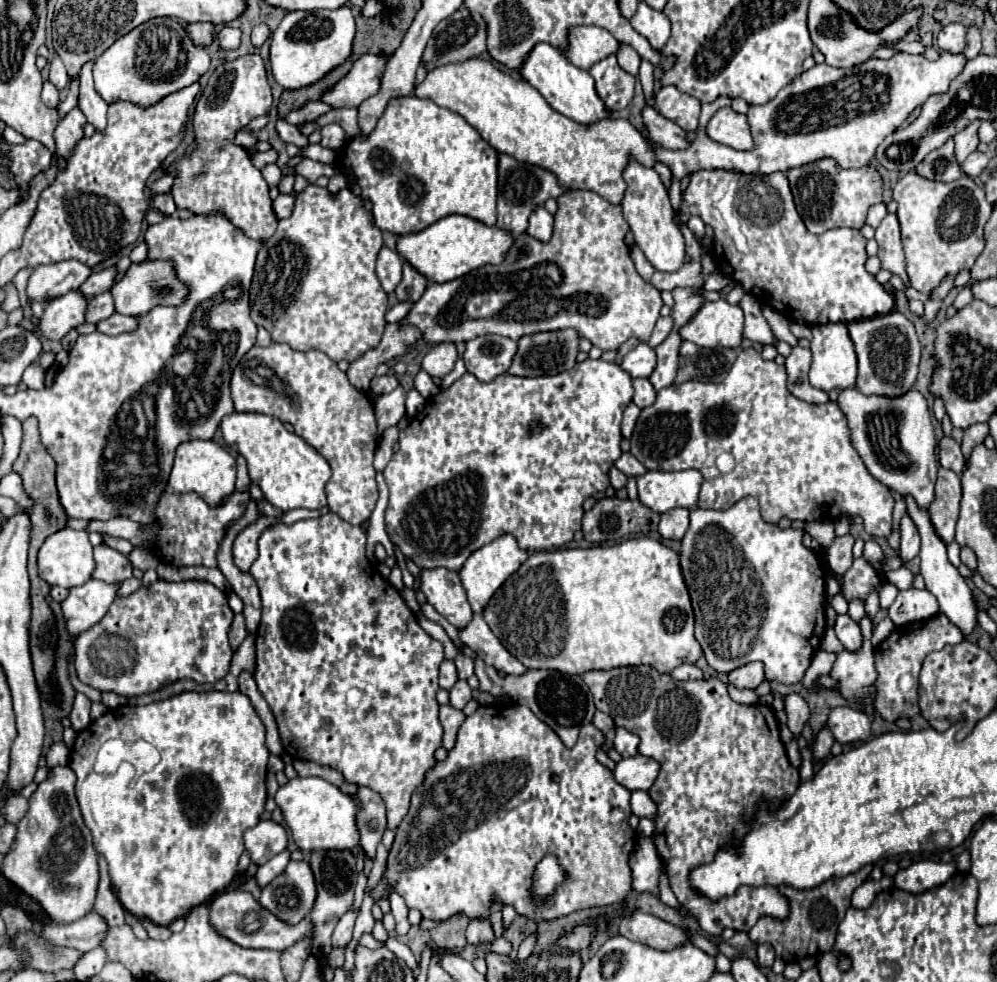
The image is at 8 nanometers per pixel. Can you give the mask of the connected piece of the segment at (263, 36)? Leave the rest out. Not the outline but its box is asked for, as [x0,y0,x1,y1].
[251,24,269,48]

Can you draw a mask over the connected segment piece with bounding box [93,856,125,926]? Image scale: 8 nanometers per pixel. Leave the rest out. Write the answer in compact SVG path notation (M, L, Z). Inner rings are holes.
M99 856L99 870L101 870L101 880L99 880L99 890L97 890L97 900L93 906L93 912L103 916L109 926L121 926L125 924L125 908L121 906L119 898L115 896L107 872L107 862Z

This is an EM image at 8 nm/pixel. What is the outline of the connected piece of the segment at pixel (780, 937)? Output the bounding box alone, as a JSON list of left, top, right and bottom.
[749,866,871,962]

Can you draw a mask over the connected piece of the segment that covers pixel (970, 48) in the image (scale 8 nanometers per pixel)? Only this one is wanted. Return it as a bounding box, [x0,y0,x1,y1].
[963,26,981,60]

